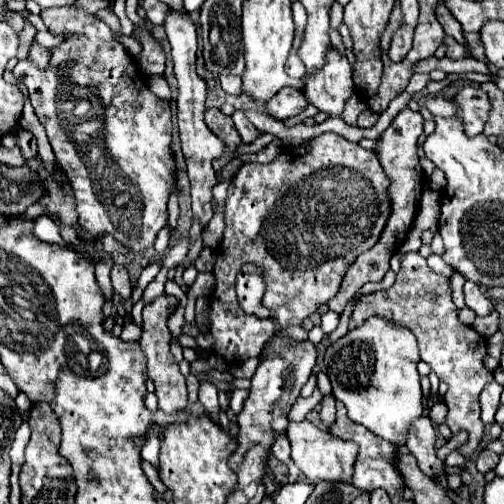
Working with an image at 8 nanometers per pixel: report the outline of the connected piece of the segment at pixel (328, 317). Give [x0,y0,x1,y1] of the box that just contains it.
[320,311,340,335]

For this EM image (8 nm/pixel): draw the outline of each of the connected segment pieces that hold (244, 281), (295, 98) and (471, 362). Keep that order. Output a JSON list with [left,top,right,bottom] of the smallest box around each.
[[236,265,270,318],[266,87,310,121],[350,251,494,455]]

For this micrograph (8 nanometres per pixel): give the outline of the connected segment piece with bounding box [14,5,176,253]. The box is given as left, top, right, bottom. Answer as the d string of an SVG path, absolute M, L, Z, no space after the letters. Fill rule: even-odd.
M64 5L42 9L40 17L48 31L52 35L62 35L64 41L50 49L48 67L40 69L30 61L30 57L24 57L14 67L14 75L26 85L34 111L48 133L56 161L72 181L76 191L78 221L94 237L110 233L126 249L144 253L166 223L166 203L174 187L176 165L170 151L170 103L156 97L146 85L140 87L136 81L136 61L114 37L112 29L94 13L76 5Z

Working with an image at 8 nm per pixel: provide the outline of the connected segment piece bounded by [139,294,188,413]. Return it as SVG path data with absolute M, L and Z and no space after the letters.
M163 294L155 298L143 308L142 335L139 341L142 351L148 363L148 377L156 385L158 395L158 409L164 413L178 413L188 405L188 391L186 391L186 379L180 373L174 357L170 355L171 332L168 328L168 320L179 307L179 300Z

